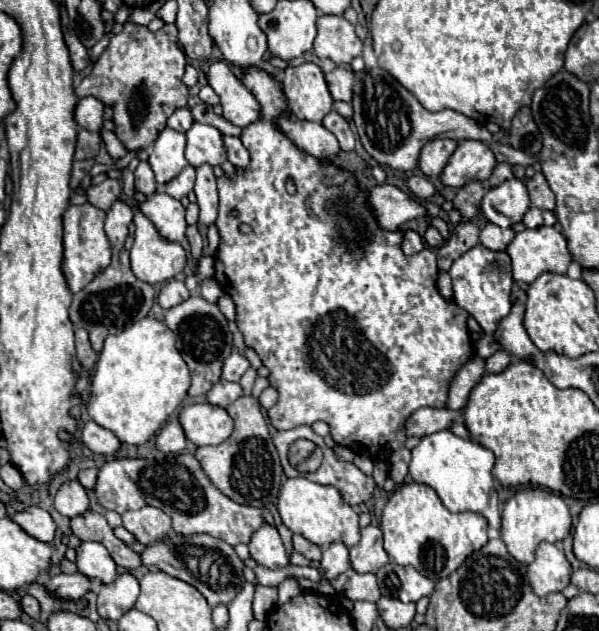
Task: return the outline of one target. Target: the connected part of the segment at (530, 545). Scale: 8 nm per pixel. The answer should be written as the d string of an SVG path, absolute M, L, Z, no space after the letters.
M527 488L511 496L505 502L501 516L503 516L501 538L509 554L523 564L531 564L535 560L535 550L541 542L561 542L571 530L569 506L561 500L561 496L555 496L541 488Z

